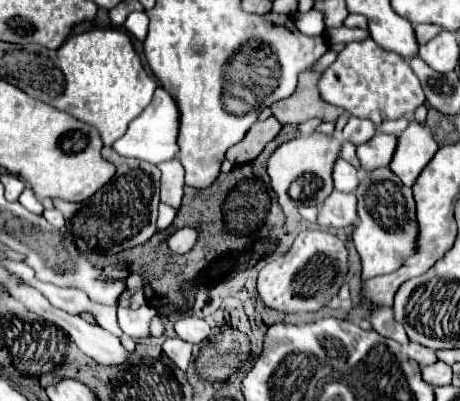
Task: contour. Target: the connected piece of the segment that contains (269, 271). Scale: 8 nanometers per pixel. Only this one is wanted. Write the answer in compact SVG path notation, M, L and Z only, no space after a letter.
M321 229L301 231L293 247L285 255L267 263L259 271L257 291L267 307L281 313L319 311L327 305L331 297L339 293L347 271L349 271L349 253L345 243L337 235Z

